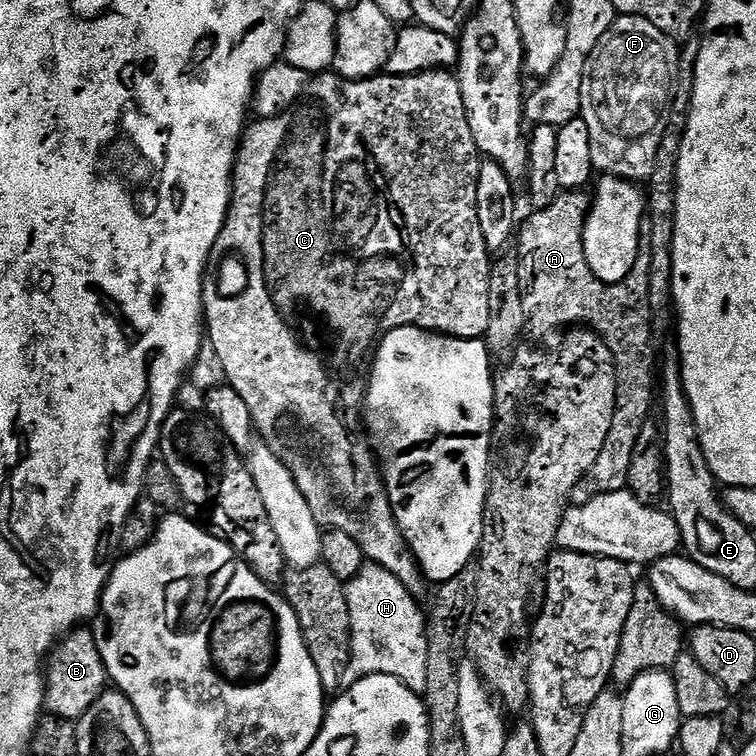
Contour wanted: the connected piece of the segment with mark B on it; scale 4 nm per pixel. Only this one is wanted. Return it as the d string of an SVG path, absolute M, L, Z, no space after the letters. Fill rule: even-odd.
M77 626L53 647L46 664L44 702L53 717L73 722L80 719L94 702L101 699L104 684L109 683L108 671L104 668L98 636L88 626Z

